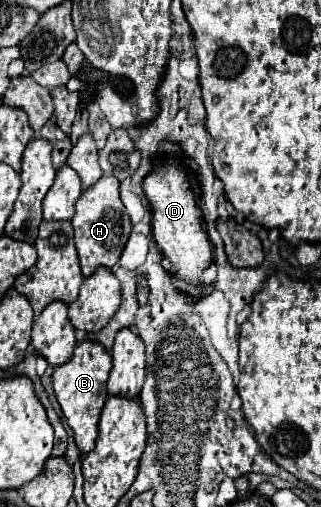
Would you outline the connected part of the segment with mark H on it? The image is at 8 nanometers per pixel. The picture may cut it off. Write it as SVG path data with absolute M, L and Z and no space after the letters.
M105 175L87 191L83 191L77 201L77 211L71 219L71 225L75 231L75 247L79 251L83 277L93 275L99 267L111 269L119 261L121 251L131 235L131 221L119 197L119 181L111 179L111 175Z

